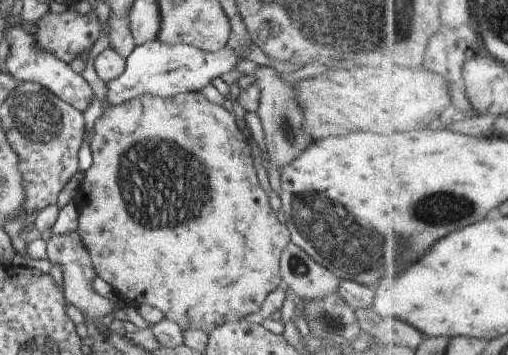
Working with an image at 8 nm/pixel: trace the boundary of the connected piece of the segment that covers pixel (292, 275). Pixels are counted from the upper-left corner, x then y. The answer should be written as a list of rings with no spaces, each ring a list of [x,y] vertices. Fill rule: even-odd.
[[[292,242],[288,243],[281,252],[279,273],[282,284],[294,292],[295,298],[300,298],[304,301],[312,301],[334,294],[339,287],[339,278],[332,271],[311,259],[301,248],[298,248]]]

